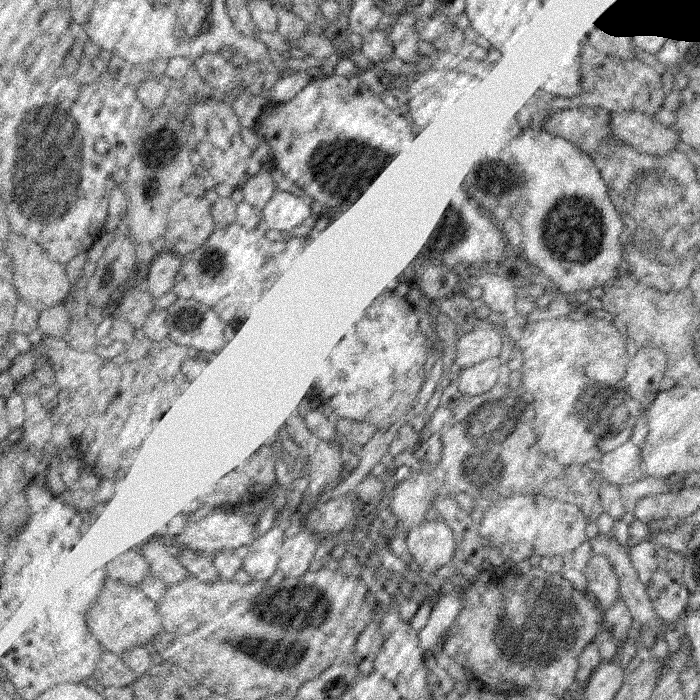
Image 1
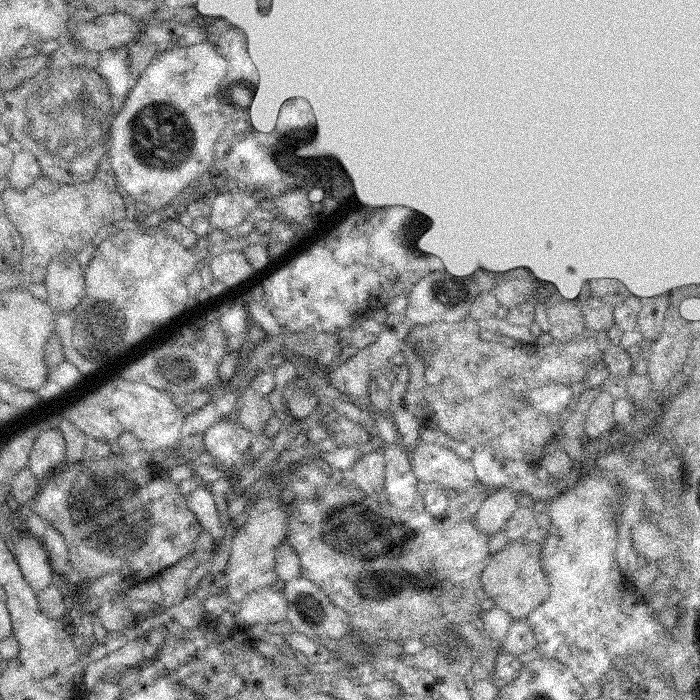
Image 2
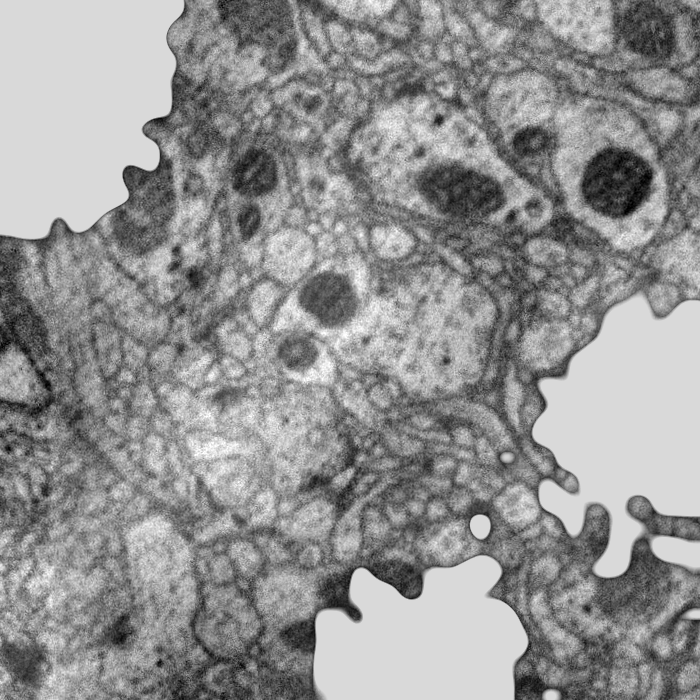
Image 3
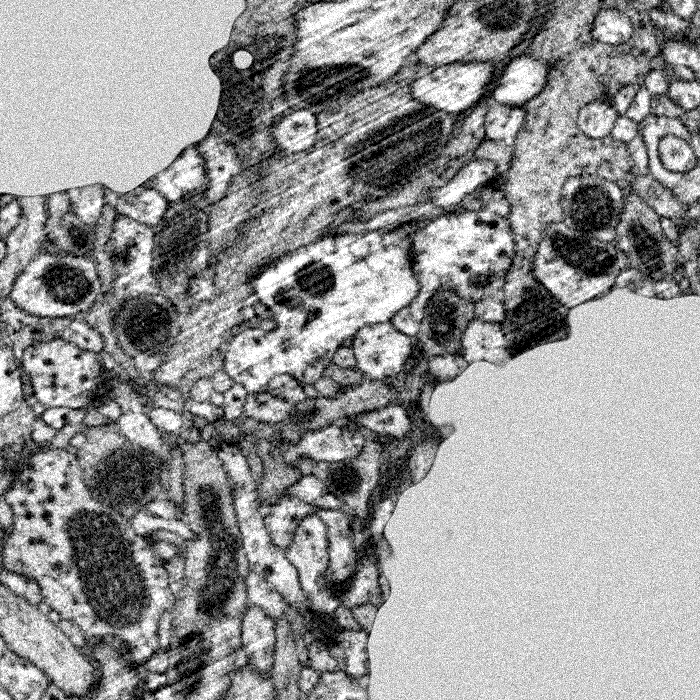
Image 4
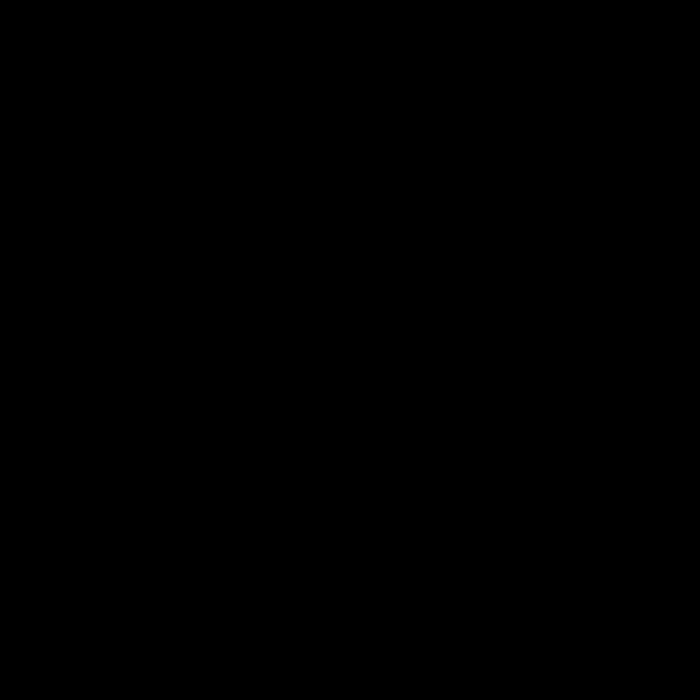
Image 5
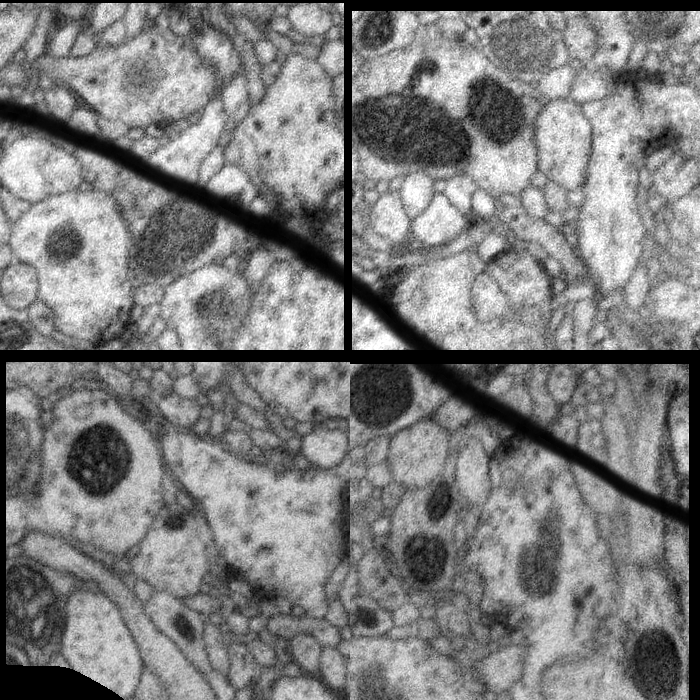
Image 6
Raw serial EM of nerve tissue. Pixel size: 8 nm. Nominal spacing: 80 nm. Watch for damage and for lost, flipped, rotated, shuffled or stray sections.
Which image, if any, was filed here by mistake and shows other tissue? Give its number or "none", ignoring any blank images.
4

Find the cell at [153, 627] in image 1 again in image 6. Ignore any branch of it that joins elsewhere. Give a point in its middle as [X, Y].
[563, 137]

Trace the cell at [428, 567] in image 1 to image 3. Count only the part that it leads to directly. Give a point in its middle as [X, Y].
[520, 506]

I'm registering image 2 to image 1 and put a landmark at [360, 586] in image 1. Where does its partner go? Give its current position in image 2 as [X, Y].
[299, 500]

